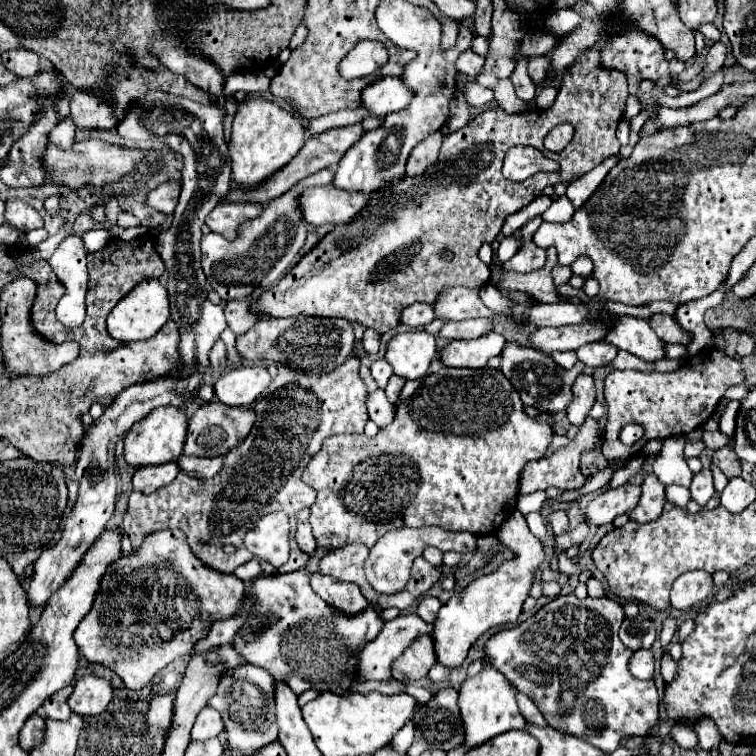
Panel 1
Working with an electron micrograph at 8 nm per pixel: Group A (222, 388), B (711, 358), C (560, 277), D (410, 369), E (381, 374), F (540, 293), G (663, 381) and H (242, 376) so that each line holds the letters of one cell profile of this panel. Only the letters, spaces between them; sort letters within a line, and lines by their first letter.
A H
B G
C
D
E
F

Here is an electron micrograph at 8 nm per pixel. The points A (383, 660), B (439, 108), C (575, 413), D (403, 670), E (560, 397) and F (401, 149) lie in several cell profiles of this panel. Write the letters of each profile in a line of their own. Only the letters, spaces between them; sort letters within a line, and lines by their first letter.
A
B F
C
D
E

